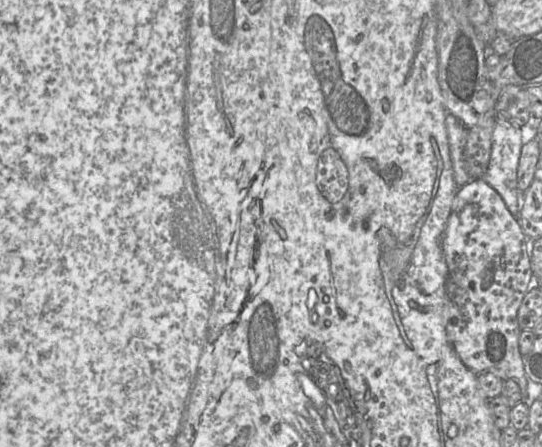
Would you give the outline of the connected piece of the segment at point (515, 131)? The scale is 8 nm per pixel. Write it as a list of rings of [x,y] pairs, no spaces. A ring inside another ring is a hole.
[[[496,121],[492,133],[489,165],[481,179],[496,190],[515,217],[523,194],[517,188],[517,168],[525,132],[518,126]]]

